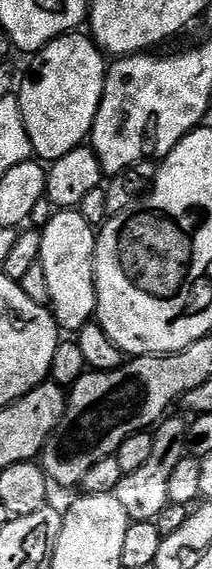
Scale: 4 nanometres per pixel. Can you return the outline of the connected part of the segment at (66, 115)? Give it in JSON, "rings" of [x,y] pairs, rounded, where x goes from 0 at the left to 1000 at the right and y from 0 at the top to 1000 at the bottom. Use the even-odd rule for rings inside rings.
{"rings":[[[377,54],[311,58],[212,79],[146,102],[151,116],[137,118],[113,144],[99,149],[90,144],[85,149],[94,200],[113,211],[123,237],[151,253],[156,271],[208,286],[292,279],[292,272],[330,272],[330,265],[382,260],[420,246],[462,188],[481,181],[500,100],[429,63],[396,60],[392,65],[387,60]]]}

